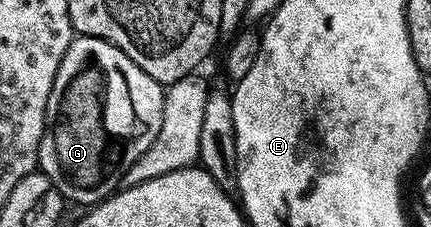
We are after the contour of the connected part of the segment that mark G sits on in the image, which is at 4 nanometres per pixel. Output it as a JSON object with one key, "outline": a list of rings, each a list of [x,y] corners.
{"outline":[[[75,36],[74,40],[70,42],[68,51],[64,51],[64,59],[60,59],[60,67],[56,71],[52,91],[48,95],[46,126],[44,135],[40,139],[40,151],[38,152],[38,169],[44,175],[48,175],[48,179],[52,179],[52,183],[61,191],[67,202],[79,201],[80,204],[86,205],[82,207],[93,207],[98,202],[105,201],[121,186],[122,177],[128,171],[128,167],[132,167],[132,163],[136,163],[136,159],[140,159],[140,155],[144,155],[144,151],[148,151],[148,147],[152,147],[152,139],[156,139],[156,131],[160,131],[163,111],[163,86],[159,85],[156,79],[152,79],[152,75],[145,73],[139,65],[132,63],[132,59],[128,59],[128,55],[124,55],[124,51],[120,47],[108,43],[103,37]]]}

